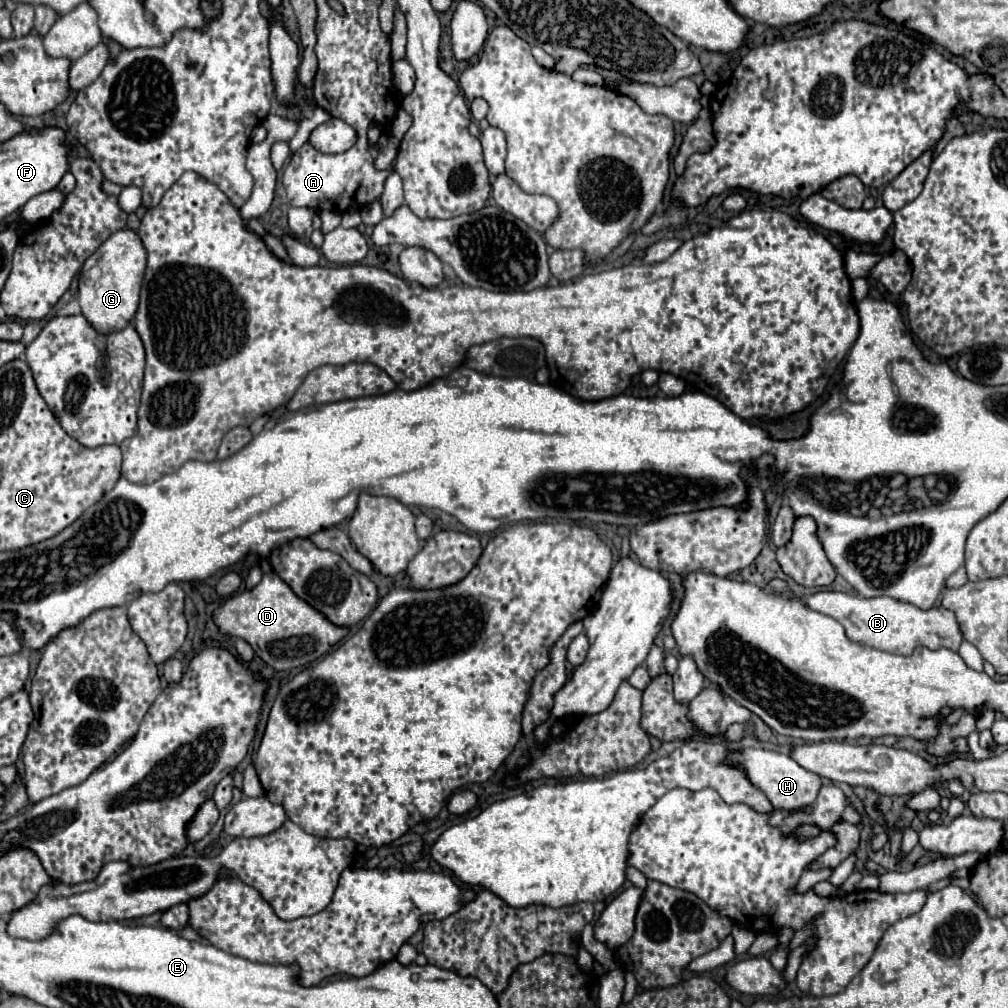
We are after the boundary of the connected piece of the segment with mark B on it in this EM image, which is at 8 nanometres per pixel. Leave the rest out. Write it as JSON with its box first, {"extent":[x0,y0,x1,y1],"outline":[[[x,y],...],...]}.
{"extent":[798,591,962,655],"outline":[[[818,591],[814,595],[798,597],[808,609],[824,613],[840,621],[846,629],[846,637],[854,643],[868,645],[874,649],[888,649],[896,655],[908,655],[916,645],[928,645],[928,649],[948,647],[956,651],[962,643],[962,633],[958,621],[950,609],[932,607],[928,611],[918,609],[912,603],[904,603],[892,597],[858,597],[840,591]]]}

